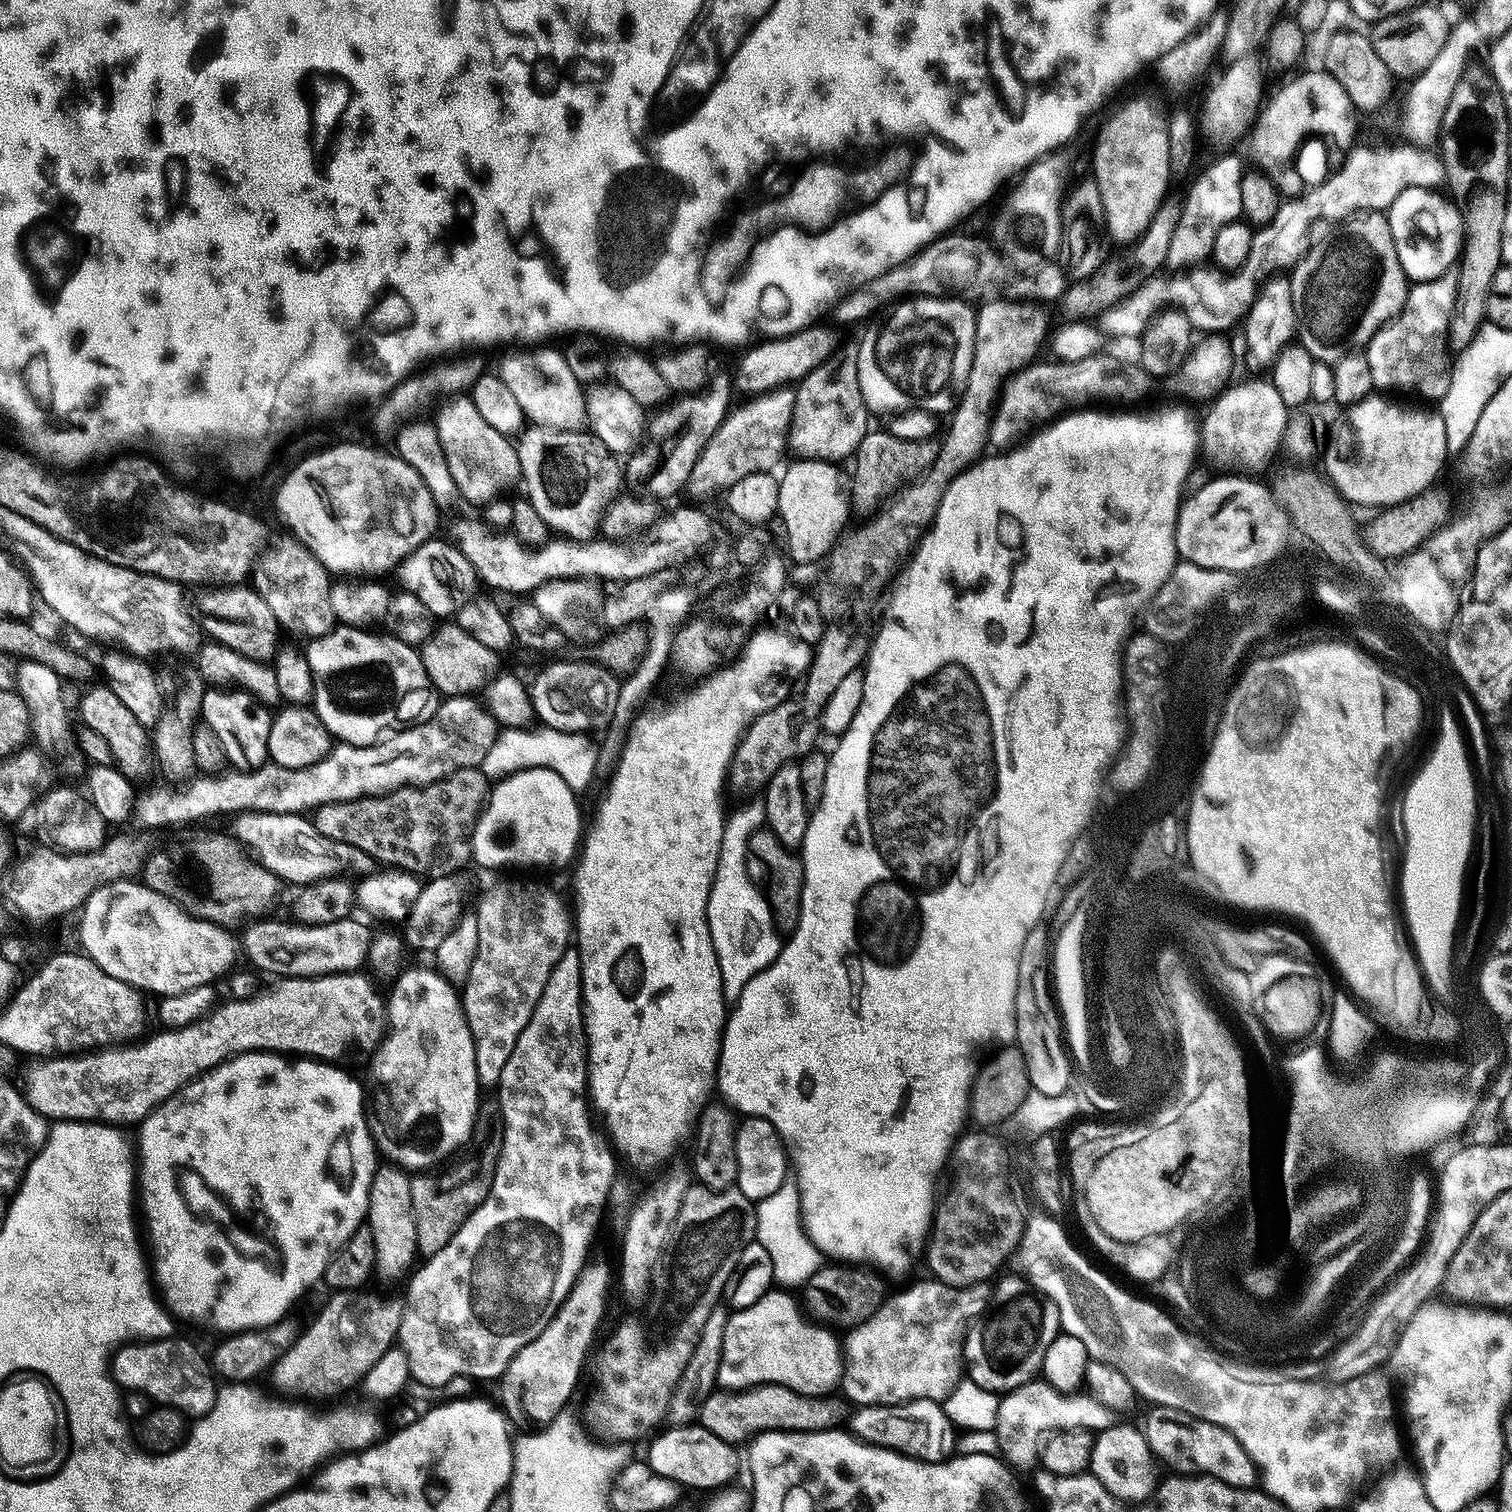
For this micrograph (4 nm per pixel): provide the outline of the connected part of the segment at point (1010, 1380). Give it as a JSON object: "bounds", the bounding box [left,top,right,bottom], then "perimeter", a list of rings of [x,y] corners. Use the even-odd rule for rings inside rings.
{"bounds":[964,1275,1062,1394],"perimeter":[[[1001,1275],[995,1281],[996,1288],[994,1284],[987,1308],[972,1321],[964,1338],[967,1379],[982,1386],[982,1390],[997,1394],[1007,1394],[1037,1379],[1050,1342],[1054,1342],[1054,1338],[1062,1332],[1060,1312],[1054,1302],[1041,1296],[1025,1277],[1011,1275]]]}

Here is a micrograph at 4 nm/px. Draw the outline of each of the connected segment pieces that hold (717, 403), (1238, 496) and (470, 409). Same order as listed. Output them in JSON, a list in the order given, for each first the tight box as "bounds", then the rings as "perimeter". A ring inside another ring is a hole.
[{"bounds":[627,382,734,498],"perimeter":[[[713,382],[702,392],[684,394],[664,404],[655,413],[657,416],[653,420],[651,417],[646,428],[646,439],[627,457],[627,487],[645,498],[683,493],[690,478],[690,470],[694,470],[694,462],[698,462],[706,442],[714,438],[718,426],[722,426],[724,417],[728,415],[728,403],[731,402],[732,396],[734,397],[734,388],[731,383]]]},{"bounds":[1176,474,1290,574],"perimeter":[[[1220,474],[1217,480],[1204,484],[1192,497],[1181,503],[1176,519],[1176,550],[1181,561],[1209,568],[1223,574],[1229,572],[1248,572],[1260,568],[1271,560],[1279,561],[1282,546],[1290,541],[1290,521],[1288,512],[1276,499],[1273,489],[1267,484],[1259,484],[1256,478],[1244,474]]]},{"bounds":[434,398,521,506],"perimeter":[[[457,398],[448,401],[435,413],[434,423],[438,438],[442,442],[442,451],[446,453],[446,463],[450,465],[450,474],[460,491],[460,500],[469,500],[477,506],[499,500],[512,487],[521,483],[520,459],[516,453],[516,444],[509,437],[498,434],[490,422],[478,414],[471,398]]]}]

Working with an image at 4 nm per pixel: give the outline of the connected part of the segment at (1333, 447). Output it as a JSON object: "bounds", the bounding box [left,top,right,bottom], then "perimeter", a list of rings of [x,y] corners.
{"bounds":[1324,394,1450,510],"perimeter":[[[1373,394],[1367,396],[1364,400],[1359,400],[1357,404],[1349,404],[1343,409],[1344,412],[1332,424],[1332,433],[1328,436],[1328,449],[1324,452],[1324,468],[1327,479],[1331,481],[1333,487],[1337,489],[1341,496],[1347,501],[1349,505],[1365,504],[1371,510],[1383,510],[1390,504],[1400,504],[1404,500],[1408,500],[1412,496],[1419,496],[1422,492],[1427,492],[1433,487],[1432,484],[1436,480],[1436,475],[1444,468],[1444,459],[1450,456],[1450,451],[1446,442],[1446,427],[1442,422],[1439,411],[1432,410],[1432,412],[1423,412],[1420,408],[1407,408],[1404,404],[1395,404],[1387,395]]]}

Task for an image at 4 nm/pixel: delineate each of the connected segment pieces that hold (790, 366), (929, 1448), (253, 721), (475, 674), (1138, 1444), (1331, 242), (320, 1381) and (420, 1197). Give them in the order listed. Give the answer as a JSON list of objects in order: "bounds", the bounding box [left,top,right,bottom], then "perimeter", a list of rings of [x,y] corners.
[{"bounds":[735,322,842,394],"perimeter":[[[817,322],[811,328],[803,328],[801,332],[795,332],[789,336],[764,338],[756,342],[760,344],[753,343],[747,349],[749,352],[736,364],[735,391],[763,394],[792,386],[803,380],[806,374],[810,374],[810,370],[822,366],[822,362],[826,362],[826,358],[830,358],[830,354],[834,354],[842,343],[842,337],[835,332],[837,329],[831,323],[830,325],[824,323]]]},{"bounds":[850,1400,957,1464],"perimeter":[[[904,1400],[901,1404],[865,1404],[851,1413],[850,1431],[856,1439],[866,1444],[891,1448],[894,1452],[911,1456],[913,1460],[925,1460],[928,1464],[939,1464],[957,1451],[957,1429],[948,1419],[947,1411],[934,1400]]]},{"bounds":[201,686,272,772],"perimeter":[[[212,686],[205,691],[202,698],[201,721],[217,734],[227,763],[242,772],[250,772],[253,768],[261,768],[269,763],[268,743],[272,717],[269,705],[255,700],[248,692]]]},{"bounds":[419,622,501,697],"perimeter":[[[454,622],[444,624],[433,631],[431,638],[419,649],[420,661],[441,697],[472,696],[483,693],[488,683],[501,671],[501,653],[490,650],[490,646],[482,646],[475,638],[470,638],[466,630],[462,630]]]},{"bounds":[1090,1423,1158,1502],"perimeter":[[[1113,1423],[1111,1426],[1104,1428],[1101,1432],[1095,1433],[1096,1441],[1094,1442],[1094,1450],[1092,1451],[1092,1463],[1090,1465],[1091,1475],[1098,1478],[1098,1482],[1102,1482],[1102,1486],[1106,1486],[1106,1490],[1110,1490],[1110,1494],[1114,1494],[1117,1500],[1121,1502],[1143,1502],[1148,1499],[1156,1490],[1158,1483],[1158,1475],[1156,1476],[1157,1461],[1152,1455],[1150,1446],[1146,1442],[1143,1431],[1139,1427],[1131,1428],[1128,1424]]]},{"bounds":[1290,211,1410,365],"perimeter":[[[1383,211],[1362,212],[1336,225],[1295,264],[1290,279],[1298,342],[1310,350],[1316,361],[1330,365],[1354,351],[1367,349],[1380,327],[1400,313],[1410,287],[1402,262],[1398,262],[1398,250],[1394,250],[1394,238]]]},{"bounds":[270,1290,404,1402],"perimeter":[[[353,1290],[331,1293],[332,1297],[324,1304],[324,1309],[312,1320],[308,1329],[301,1331],[296,1341],[280,1355],[280,1359],[272,1365],[270,1377],[272,1384],[281,1392],[281,1397],[295,1398],[300,1402],[308,1400],[328,1400],[331,1396],[340,1396],[352,1387],[359,1385],[364,1375],[397,1343],[400,1334],[400,1323],[404,1313],[404,1305],[399,1299],[387,1300],[384,1296],[371,1296],[368,1290]]]},{"bounds":[410,1099,504,1258],"perimeter":[[[485,1099],[476,1109],[476,1119],[470,1147],[456,1158],[461,1160],[453,1159],[447,1165],[448,1172],[436,1170],[431,1174],[412,1176],[410,1202],[414,1202],[414,1230],[418,1234],[416,1251],[421,1257],[427,1258],[438,1254],[438,1250],[442,1250],[442,1246],[446,1246],[446,1242],[454,1238],[454,1234],[464,1225],[468,1215],[478,1206],[482,1206],[482,1202],[490,1194],[496,1163],[504,1141],[504,1119],[500,1113],[499,1103],[495,1099]]]}]

